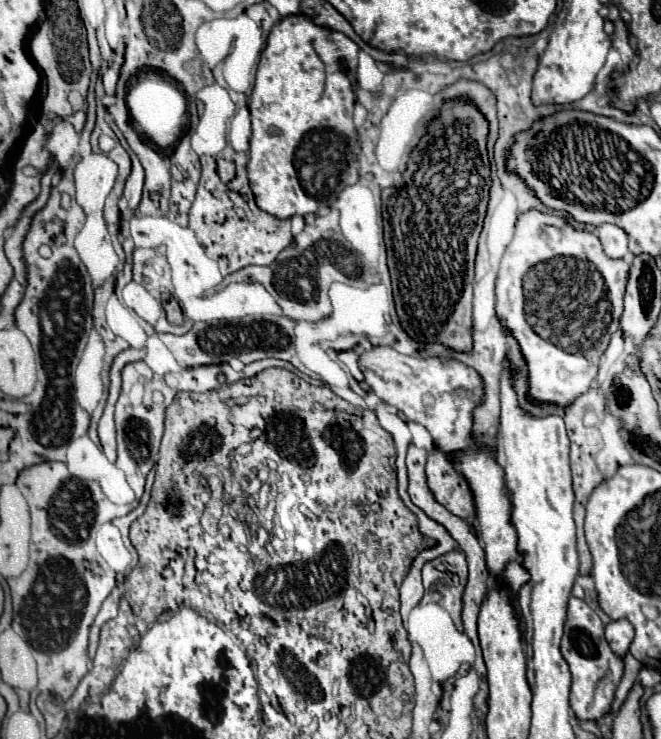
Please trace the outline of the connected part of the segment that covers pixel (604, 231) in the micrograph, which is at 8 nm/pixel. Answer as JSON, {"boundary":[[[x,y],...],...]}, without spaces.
{"boundary":[[[602,224],[596,228],[596,236],[600,238],[606,256],[624,258],[628,254],[628,234],[612,224]]]}

